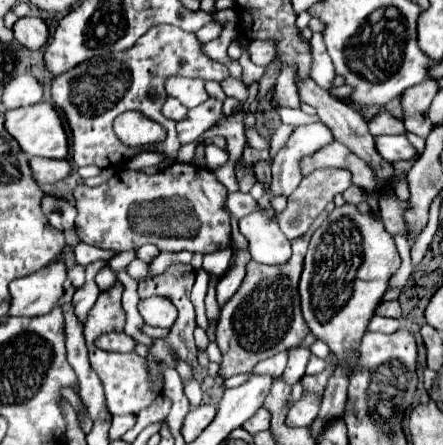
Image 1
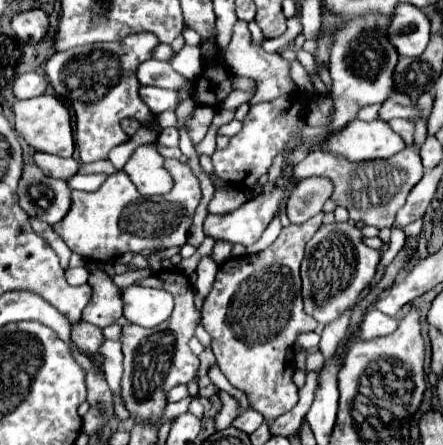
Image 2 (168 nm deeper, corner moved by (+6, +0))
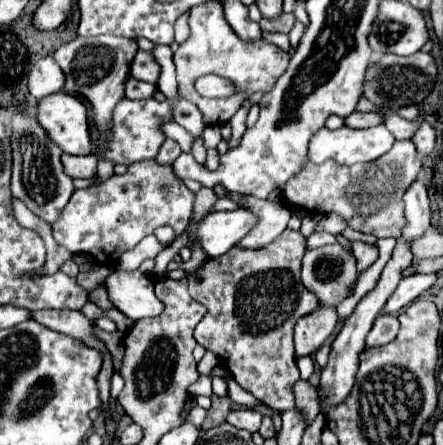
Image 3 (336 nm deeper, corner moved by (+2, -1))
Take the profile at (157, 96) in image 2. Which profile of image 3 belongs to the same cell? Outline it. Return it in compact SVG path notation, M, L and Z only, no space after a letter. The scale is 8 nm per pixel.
M128 79L126 81L126 97L128 99L152 99L156 95L158 87L152 85L152 83L144 83L144 81L138 81L138 79Z

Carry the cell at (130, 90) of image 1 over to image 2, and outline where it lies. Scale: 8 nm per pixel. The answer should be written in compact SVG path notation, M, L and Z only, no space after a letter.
M140 32L122 42L102 42L56 52L46 62L46 76L54 92L70 104L76 114L76 144L82 162L104 160L114 146L128 140L118 126L122 118L136 118L142 124L152 118L148 106L144 106L138 96L140 82L136 82L136 66L152 58L152 48L156 44L152 34Z

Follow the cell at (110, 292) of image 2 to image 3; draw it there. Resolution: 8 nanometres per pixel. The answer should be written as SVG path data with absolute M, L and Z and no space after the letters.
M100 283L98 287L94 287L94 289L88 293L88 299L90 299L92 303L96 303L102 311L112 309L112 305L108 303L108 293L104 291L104 283Z

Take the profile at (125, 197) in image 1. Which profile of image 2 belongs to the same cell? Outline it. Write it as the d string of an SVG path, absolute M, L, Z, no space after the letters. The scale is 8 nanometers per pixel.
M164 160L166 170L174 178L174 188L164 196L142 196L126 172L116 172L94 192L72 190L72 206L68 214L54 224L54 232L64 244L80 254L86 262L110 262L126 252L140 252L152 246L184 246L192 224L194 210L202 198L200 182L186 164Z

